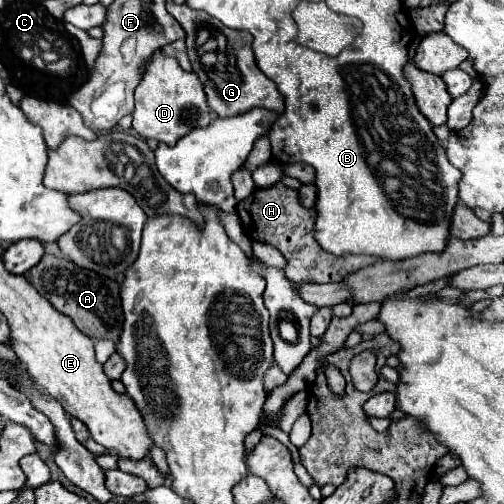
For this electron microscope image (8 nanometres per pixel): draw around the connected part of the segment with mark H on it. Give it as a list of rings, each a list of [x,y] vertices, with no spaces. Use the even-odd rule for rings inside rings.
[[[275,183],[267,189],[255,189],[245,201],[237,203],[237,215],[243,223],[245,235],[253,241],[269,243],[279,249],[287,261],[285,275],[295,283],[331,283],[343,281],[347,275],[355,273],[361,267],[373,265],[381,261],[379,257],[367,255],[331,255],[321,249],[321,245],[313,237],[313,227],[317,219],[315,209],[305,209],[299,201],[299,193],[295,189],[285,187],[283,183]]]

